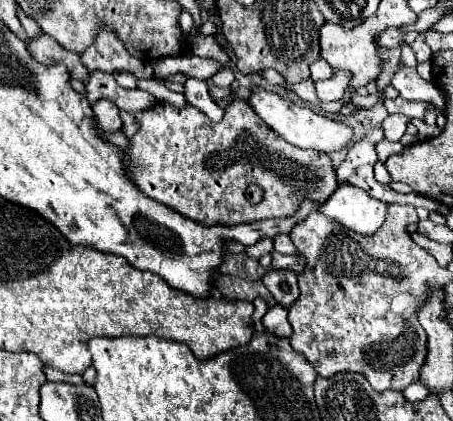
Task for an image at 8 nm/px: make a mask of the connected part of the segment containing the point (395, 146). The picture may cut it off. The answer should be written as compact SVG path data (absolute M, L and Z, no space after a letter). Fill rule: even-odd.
M384 139L376 145L378 159L385 163L389 156L401 153L403 148L404 146L400 142L391 142Z

